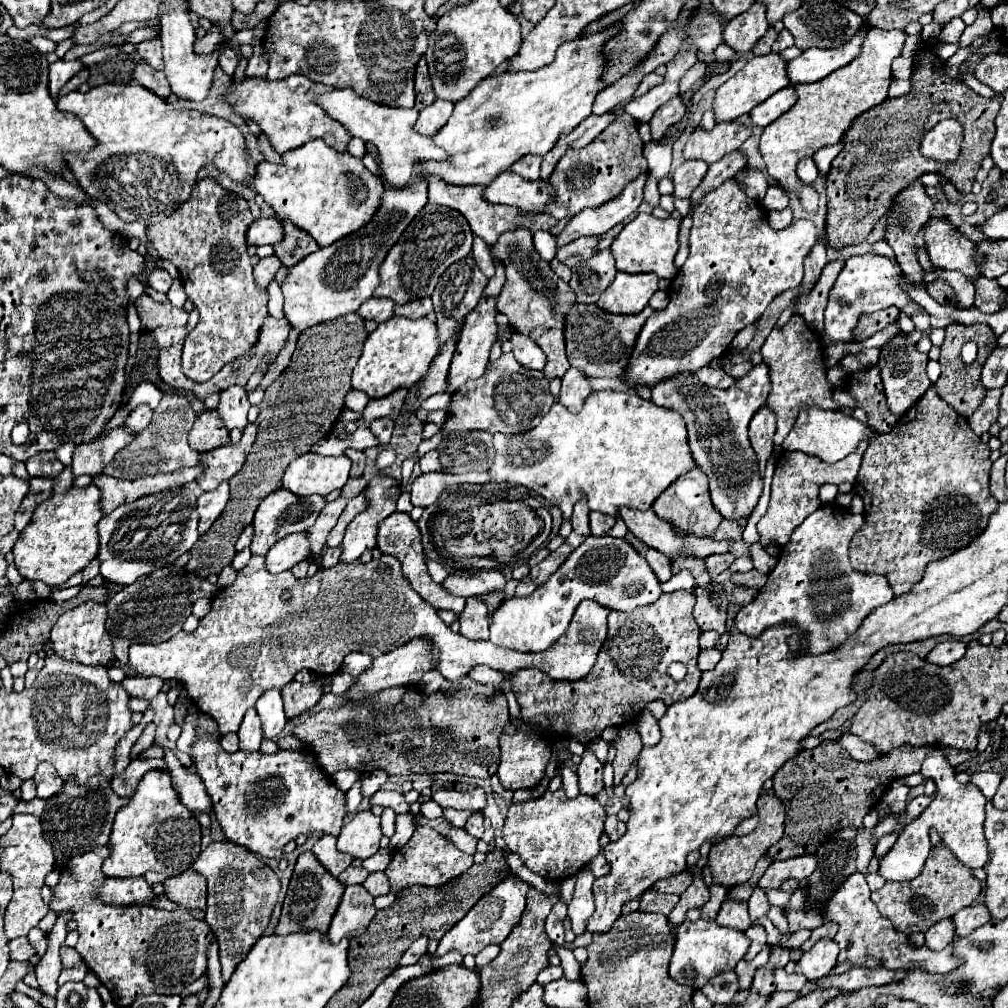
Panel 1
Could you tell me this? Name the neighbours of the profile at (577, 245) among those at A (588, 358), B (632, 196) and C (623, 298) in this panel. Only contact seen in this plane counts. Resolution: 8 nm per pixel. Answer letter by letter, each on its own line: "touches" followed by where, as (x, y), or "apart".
A: apart
B: touches (577, 237)
C: apart

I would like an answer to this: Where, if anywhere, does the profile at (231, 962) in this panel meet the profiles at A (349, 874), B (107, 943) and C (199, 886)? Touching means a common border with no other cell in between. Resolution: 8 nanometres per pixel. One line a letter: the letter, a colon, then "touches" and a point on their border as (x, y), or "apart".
A: apart
B: touches (209, 928)
C: touches (206, 884)

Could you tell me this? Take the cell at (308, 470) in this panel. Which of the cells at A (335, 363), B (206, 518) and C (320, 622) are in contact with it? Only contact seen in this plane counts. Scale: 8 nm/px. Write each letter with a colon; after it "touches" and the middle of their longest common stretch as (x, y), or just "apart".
A: touches (287, 467)
B: apart
C: apart

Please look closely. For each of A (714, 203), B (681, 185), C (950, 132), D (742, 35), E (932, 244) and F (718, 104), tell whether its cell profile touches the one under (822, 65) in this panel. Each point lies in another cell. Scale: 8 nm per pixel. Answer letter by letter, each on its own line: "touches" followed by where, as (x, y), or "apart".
A: apart
B: apart
C: apart
D: apart
E: apart
F: touches (786, 74)

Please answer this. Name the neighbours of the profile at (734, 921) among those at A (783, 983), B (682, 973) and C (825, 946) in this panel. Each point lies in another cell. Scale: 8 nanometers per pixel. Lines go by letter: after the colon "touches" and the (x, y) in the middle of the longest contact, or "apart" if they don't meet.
A: apart
B: touches (728, 927)
C: apart

